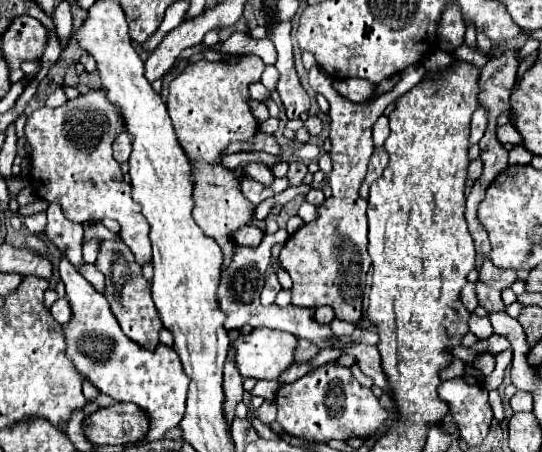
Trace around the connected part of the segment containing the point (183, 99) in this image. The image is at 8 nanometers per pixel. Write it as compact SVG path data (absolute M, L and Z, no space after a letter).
M254 54L232 58L228 62L200 60L186 66L186 70L172 80L168 94L168 114L174 122L178 142L184 146L184 152L196 166L194 220L204 230L204 234L212 236L220 244L226 258L224 266L230 262L230 254L234 250L230 232L252 220L254 204L240 192L240 174L220 166L218 162L222 150L226 150L230 142L250 140L258 130L258 122L250 114L246 100L250 96L248 84L260 80L262 70L264 62Z

